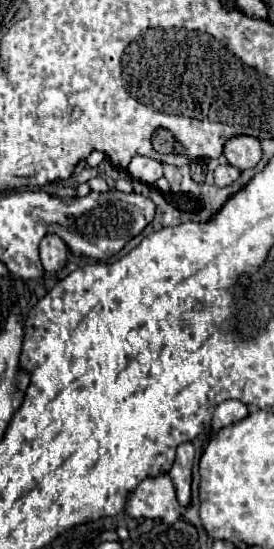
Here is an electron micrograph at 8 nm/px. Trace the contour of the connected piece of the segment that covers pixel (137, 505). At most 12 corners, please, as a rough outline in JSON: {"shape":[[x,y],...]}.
{"shape":[[167,474],[145,478],[125,510],[175,524],[181,504]]}

